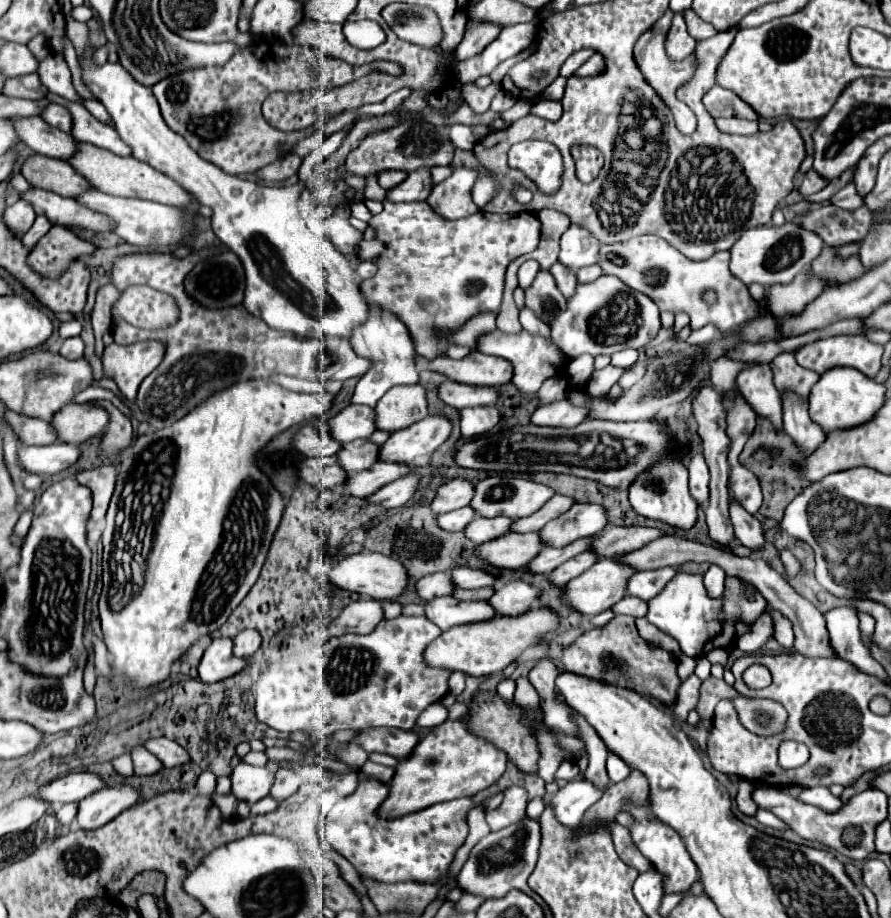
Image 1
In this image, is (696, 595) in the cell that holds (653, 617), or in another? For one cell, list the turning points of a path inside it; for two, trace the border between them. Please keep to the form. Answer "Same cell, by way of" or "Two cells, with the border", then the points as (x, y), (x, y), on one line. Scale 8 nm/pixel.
Same cell, by way of (666, 619), (691, 589)

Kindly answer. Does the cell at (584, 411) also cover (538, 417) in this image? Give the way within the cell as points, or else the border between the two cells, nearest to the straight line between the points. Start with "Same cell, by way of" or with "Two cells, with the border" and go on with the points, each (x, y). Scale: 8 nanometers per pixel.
Same cell, by way of (546, 412)

